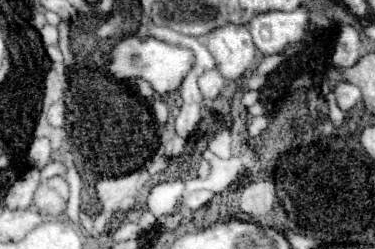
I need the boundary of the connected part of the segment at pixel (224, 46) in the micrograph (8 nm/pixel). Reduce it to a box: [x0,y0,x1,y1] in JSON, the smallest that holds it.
[205,23,255,79]

